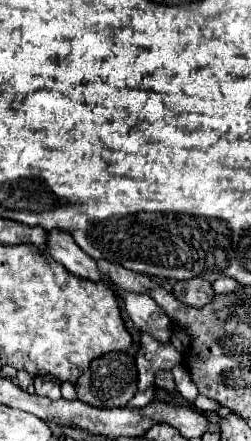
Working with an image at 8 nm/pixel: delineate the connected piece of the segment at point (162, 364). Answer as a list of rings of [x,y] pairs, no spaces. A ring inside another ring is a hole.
[[[141,334],[141,350],[137,354],[137,372],[139,382],[137,390],[145,392],[149,388],[157,390],[155,374],[159,370],[171,370],[181,364],[181,354],[173,348],[173,344],[161,344],[153,340],[149,334]]]

